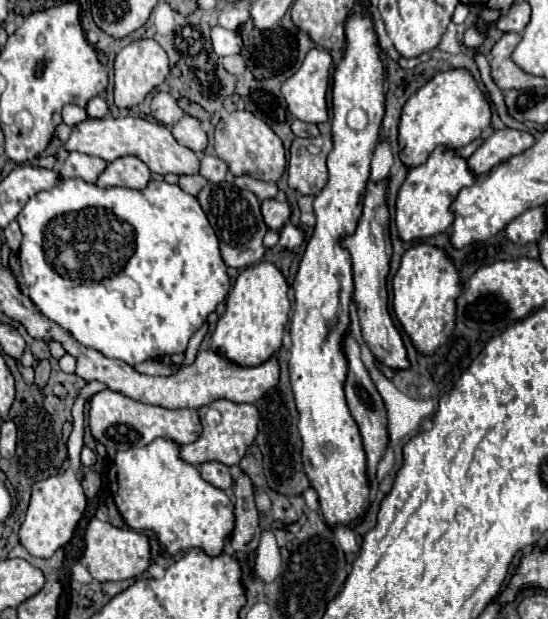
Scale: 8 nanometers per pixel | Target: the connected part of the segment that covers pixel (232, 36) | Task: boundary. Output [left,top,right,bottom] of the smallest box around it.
[211,26,243,56]

